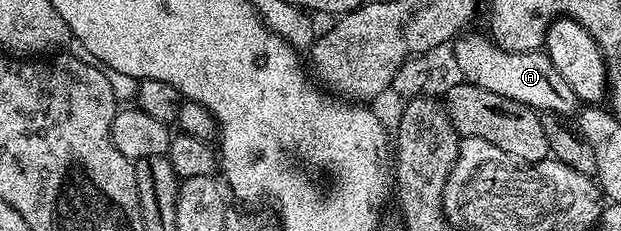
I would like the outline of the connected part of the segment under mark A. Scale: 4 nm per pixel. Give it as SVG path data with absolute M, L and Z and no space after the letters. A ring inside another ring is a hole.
M465 32L455 38L456 65L465 82L469 85L477 85L486 91L494 91L494 95L502 95L506 99L514 99L518 103L528 105L531 109L543 111L548 115L575 114L578 102L574 95L574 87L562 79L562 71L554 67L554 63L548 58L547 52L533 51L530 53L515 53L506 51L501 45L497 45L491 36L483 32Z

